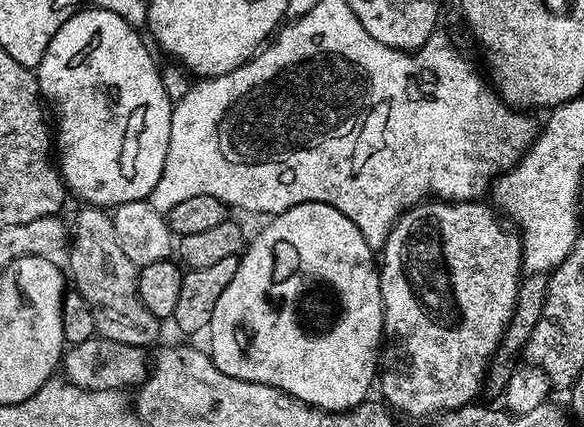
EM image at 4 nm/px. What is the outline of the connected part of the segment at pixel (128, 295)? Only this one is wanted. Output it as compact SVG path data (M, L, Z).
M84 207L72 229L72 250L68 253L67 272L75 292L90 303L96 316L99 336L114 343L141 347L155 346L160 337L161 318L150 315L138 295L138 266L122 252L118 235L114 235L112 213L104 207Z

